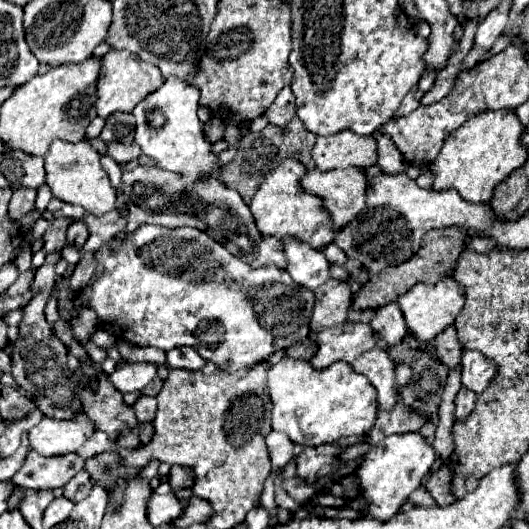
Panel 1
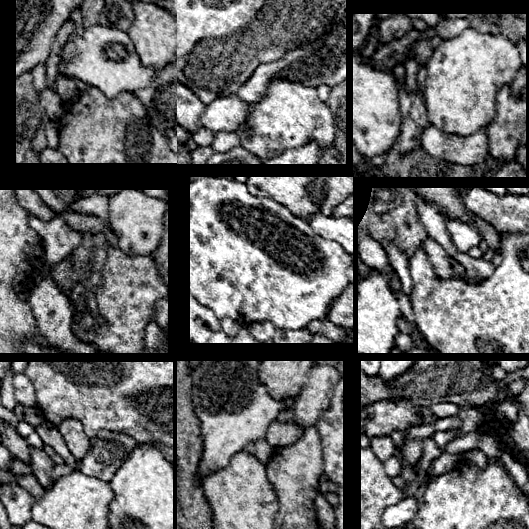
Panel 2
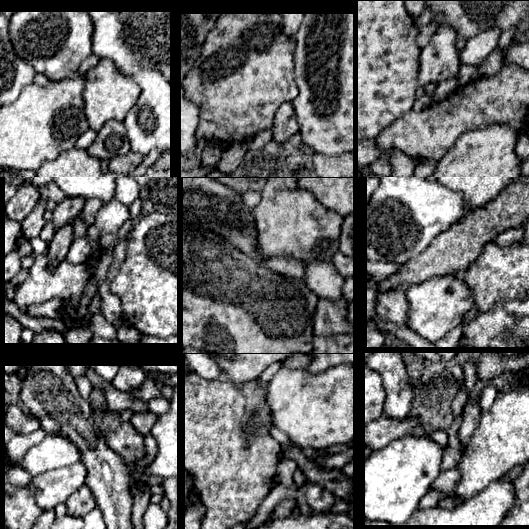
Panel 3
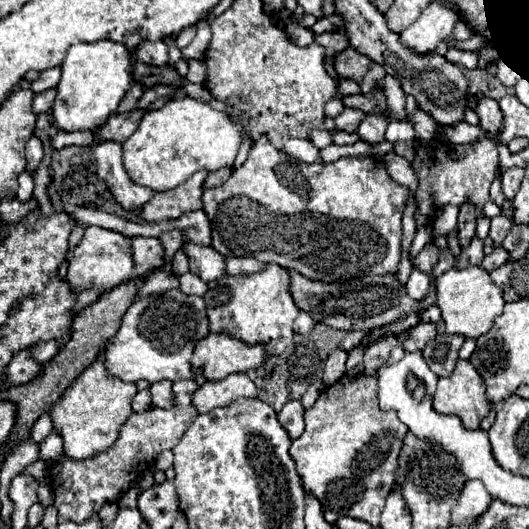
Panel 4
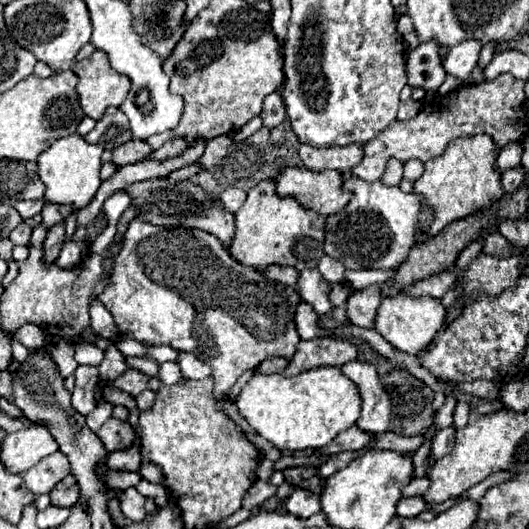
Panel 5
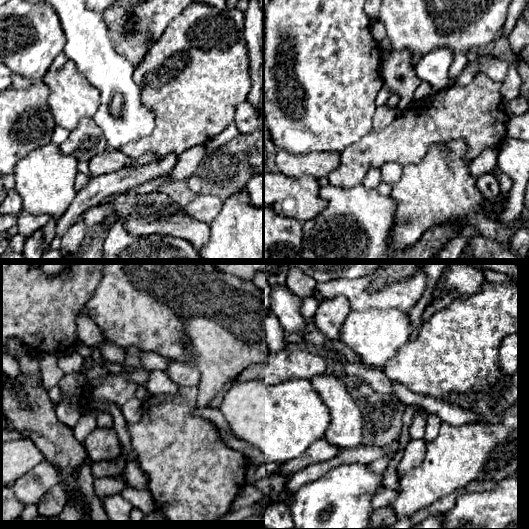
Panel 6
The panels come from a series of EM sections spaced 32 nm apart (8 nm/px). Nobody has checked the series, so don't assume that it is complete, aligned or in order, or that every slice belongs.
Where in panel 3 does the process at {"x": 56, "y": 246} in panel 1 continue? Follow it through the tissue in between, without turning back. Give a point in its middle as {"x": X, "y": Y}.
{"x": 65, "y": 213}

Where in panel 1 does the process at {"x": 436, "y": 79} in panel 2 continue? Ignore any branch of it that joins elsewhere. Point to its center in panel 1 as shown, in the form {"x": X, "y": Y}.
{"x": 314, "y": 407}

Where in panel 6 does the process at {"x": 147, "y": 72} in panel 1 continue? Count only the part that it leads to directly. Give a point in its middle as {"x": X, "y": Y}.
{"x": 71, "y": 97}

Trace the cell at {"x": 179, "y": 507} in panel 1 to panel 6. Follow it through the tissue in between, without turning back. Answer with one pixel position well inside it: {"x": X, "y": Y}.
{"x": 118, "y": 510}

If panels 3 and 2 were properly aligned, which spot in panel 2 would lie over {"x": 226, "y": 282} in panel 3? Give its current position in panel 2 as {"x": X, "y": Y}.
{"x": 264, "y": 28}

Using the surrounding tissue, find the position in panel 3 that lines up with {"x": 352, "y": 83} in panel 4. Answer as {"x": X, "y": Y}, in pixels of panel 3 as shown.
{"x": 134, "y": 426}

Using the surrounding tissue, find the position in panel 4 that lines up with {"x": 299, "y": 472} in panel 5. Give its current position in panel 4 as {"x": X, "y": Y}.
{"x": 164, "y": 80}

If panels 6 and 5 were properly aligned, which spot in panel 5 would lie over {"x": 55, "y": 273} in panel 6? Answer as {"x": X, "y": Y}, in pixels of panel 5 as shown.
{"x": 72, "y": 264}

